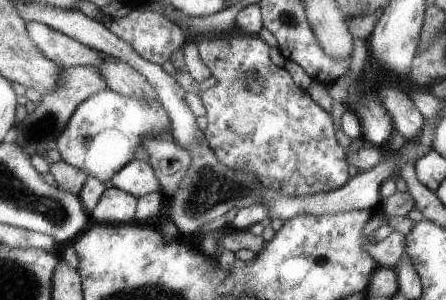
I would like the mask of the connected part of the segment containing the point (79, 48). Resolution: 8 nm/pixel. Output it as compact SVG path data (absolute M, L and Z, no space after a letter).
M28 21L25 23L29 37L40 50L60 66L68 68L74 65L103 65L103 54L86 46L61 31L42 23Z

